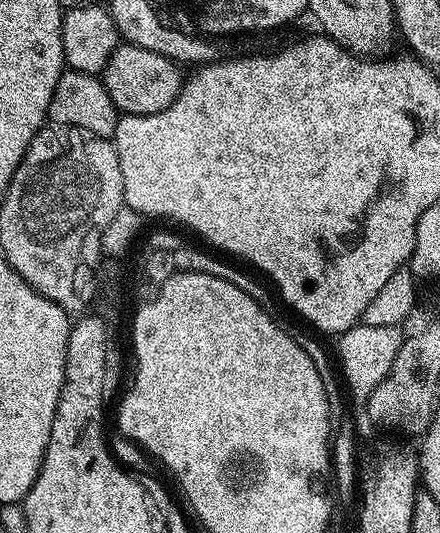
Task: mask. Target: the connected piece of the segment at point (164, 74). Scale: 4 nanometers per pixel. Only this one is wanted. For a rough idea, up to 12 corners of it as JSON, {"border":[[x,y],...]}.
{"border":[[120,44],[103,87],[124,114],[156,114],[183,91],[180,63]]}

